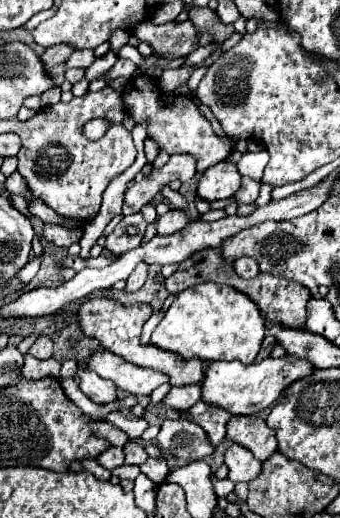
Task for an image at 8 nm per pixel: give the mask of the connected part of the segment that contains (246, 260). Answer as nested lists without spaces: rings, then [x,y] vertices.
[[[241,257],[237,259],[234,263],[234,271],[236,271],[236,275],[238,277],[242,277],[242,279],[254,279],[254,275],[258,275],[260,271],[258,271],[258,265],[256,265],[256,261],[254,259],[250,259],[250,257]]]

